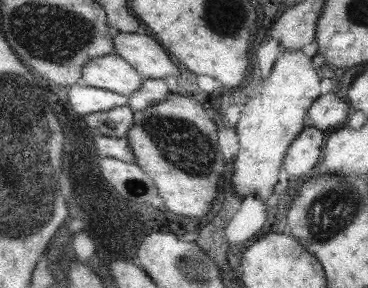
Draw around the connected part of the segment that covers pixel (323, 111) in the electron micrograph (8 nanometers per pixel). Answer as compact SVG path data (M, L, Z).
M336 93L321 95L308 109L304 126L332 132L342 127L352 111L352 106L339 98Z

